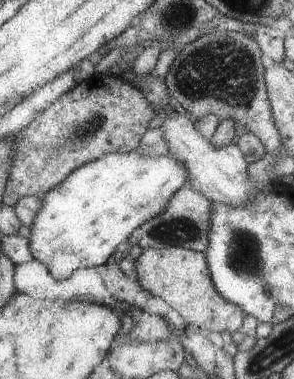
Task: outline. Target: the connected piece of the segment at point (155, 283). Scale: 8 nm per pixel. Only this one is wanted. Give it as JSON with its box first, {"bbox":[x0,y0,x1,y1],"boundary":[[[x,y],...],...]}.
{"bbox":[133,246,244,334],"boundary":[[[167,246],[161,249],[143,248],[140,255],[133,261],[133,264],[136,281],[141,289],[147,291],[147,293],[155,298],[160,297],[167,305],[175,309],[184,319],[185,326],[191,326],[205,334],[210,331],[215,331],[215,333],[227,331],[227,333],[232,334],[233,332],[237,332],[239,327],[241,327],[244,313],[239,309],[239,306],[233,305],[216,292],[203,252],[188,250],[179,246]]]}

